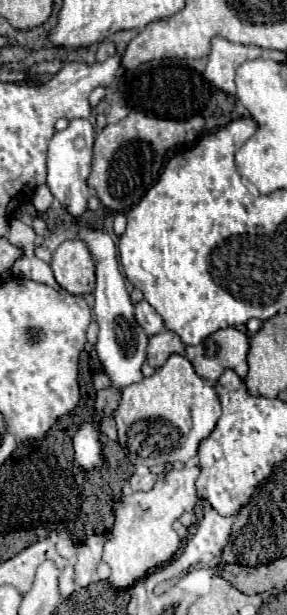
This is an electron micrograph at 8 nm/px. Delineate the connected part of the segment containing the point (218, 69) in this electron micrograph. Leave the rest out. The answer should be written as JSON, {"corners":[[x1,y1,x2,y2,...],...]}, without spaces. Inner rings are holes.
{"corners":[[214,37,212,53,208,55,208,65,206,65,204,77,218,89,222,89,226,93,236,93,236,85,234,85,236,69,244,61,256,59,260,55,262,55,260,47,238,45,238,43,230,43,222,37]]}

